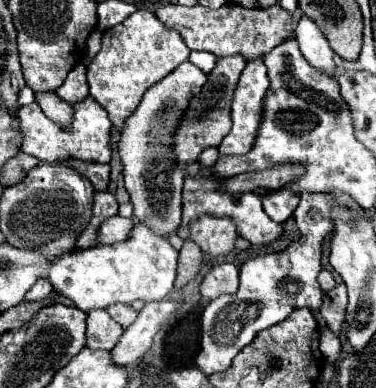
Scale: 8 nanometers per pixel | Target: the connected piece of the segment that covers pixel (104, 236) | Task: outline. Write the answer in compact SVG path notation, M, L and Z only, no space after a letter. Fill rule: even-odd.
M110 216L98 228L98 242L100 244L122 242L124 238L128 238L128 230L132 230L132 220L130 218Z

